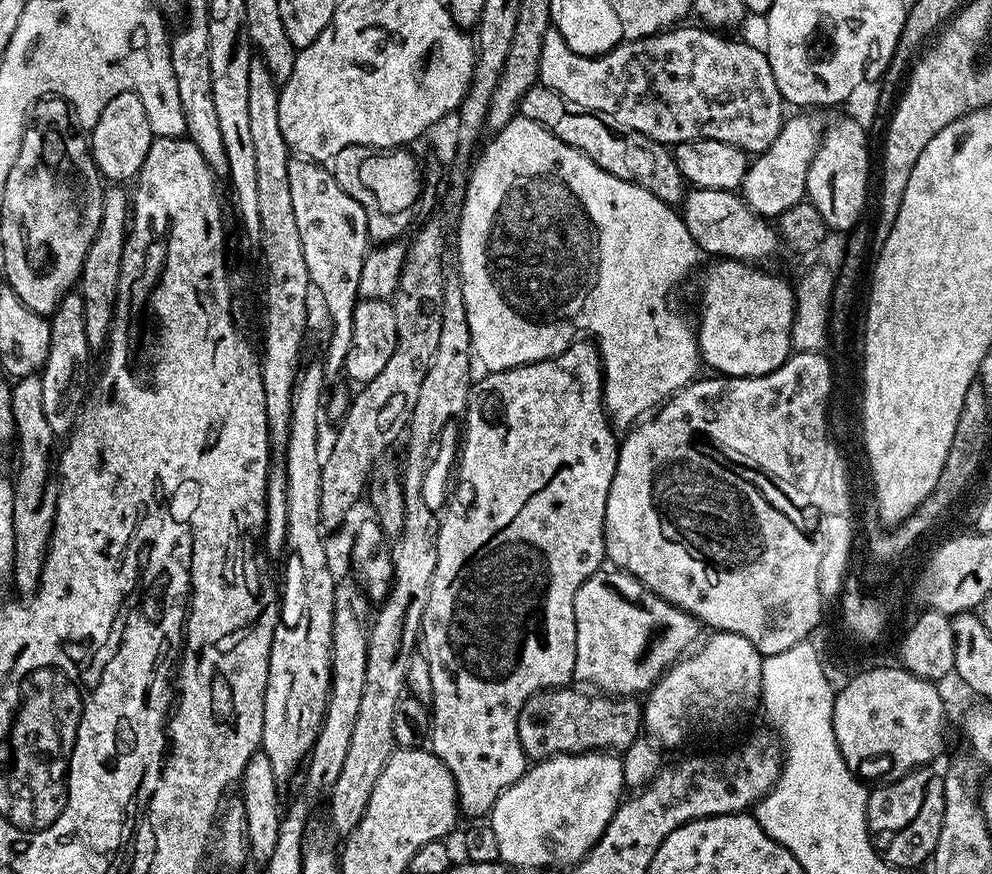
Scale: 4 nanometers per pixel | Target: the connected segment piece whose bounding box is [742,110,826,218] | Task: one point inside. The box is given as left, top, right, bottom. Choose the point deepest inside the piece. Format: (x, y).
(776, 179)

